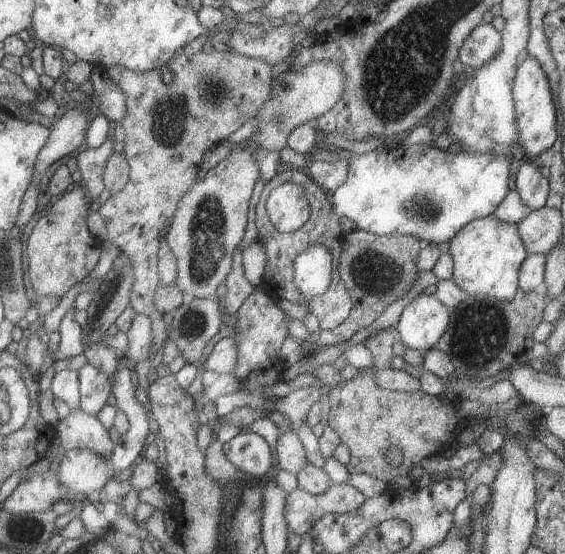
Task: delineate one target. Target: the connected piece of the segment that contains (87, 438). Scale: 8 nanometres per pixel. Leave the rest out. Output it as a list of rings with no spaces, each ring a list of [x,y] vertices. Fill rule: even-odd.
[[[82,409],[69,411],[64,419],[55,426],[56,436],[60,438],[60,447],[65,451],[72,447],[88,449],[104,457],[109,463],[113,443],[110,441],[107,430],[100,425],[100,421],[92,415],[86,415]]]

